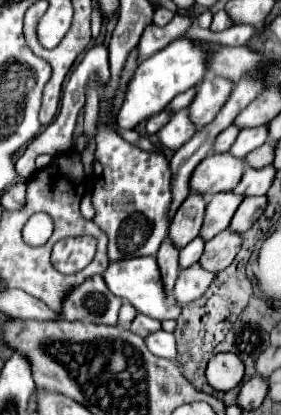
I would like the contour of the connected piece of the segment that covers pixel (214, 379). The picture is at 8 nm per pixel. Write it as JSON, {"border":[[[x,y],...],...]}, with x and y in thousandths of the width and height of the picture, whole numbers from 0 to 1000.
{"border":[[[769,851],[733,884],[733,918],[776,942],[833,937],[868,908],[868,875],[833,851]]]}

